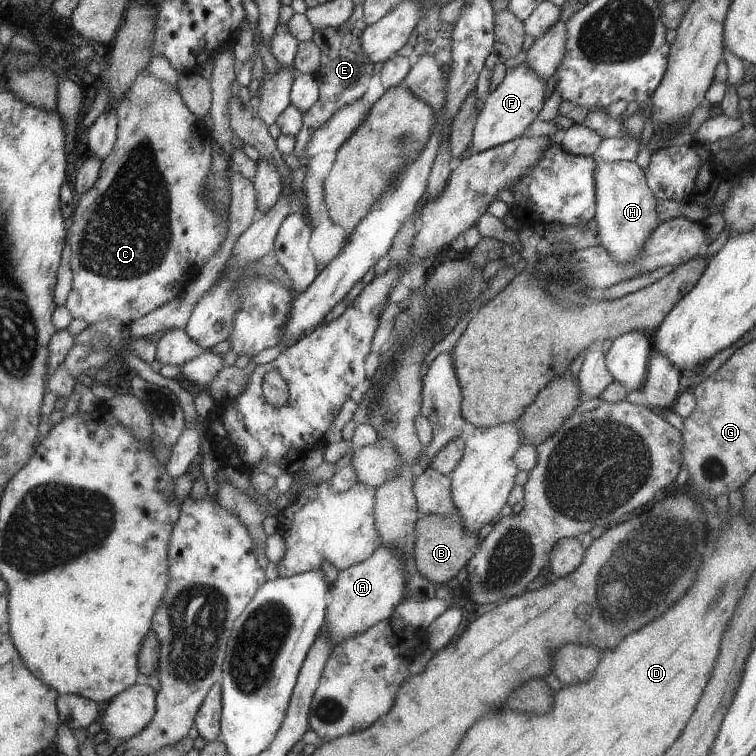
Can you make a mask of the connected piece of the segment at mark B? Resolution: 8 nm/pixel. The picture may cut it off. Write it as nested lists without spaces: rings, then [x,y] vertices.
[[[457,514],[452,515],[421,515],[415,525],[414,560],[417,571],[427,581],[435,585],[446,584],[455,577],[462,567],[476,554],[477,533],[470,534],[463,528]]]

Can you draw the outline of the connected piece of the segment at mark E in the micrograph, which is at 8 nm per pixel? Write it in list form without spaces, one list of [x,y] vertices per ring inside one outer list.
[[[362,4],[354,6],[351,15],[339,27],[324,27],[313,29],[310,39],[320,51],[320,62],[317,71],[311,76],[318,85],[318,100],[303,112],[303,125],[295,136],[295,147],[293,154],[305,151],[312,133],[323,125],[337,110],[347,104],[358,100],[368,90],[369,80],[373,73],[374,64],[363,53],[361,47],[361,34],[366,28],[362,18]]]

